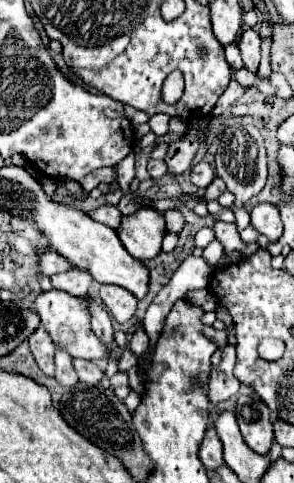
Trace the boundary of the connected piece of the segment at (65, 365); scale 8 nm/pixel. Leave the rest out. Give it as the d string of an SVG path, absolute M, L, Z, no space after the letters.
M60 350L56 352L56 380L62 386L74 386L78 382L78 376L72 368L72 358Z

